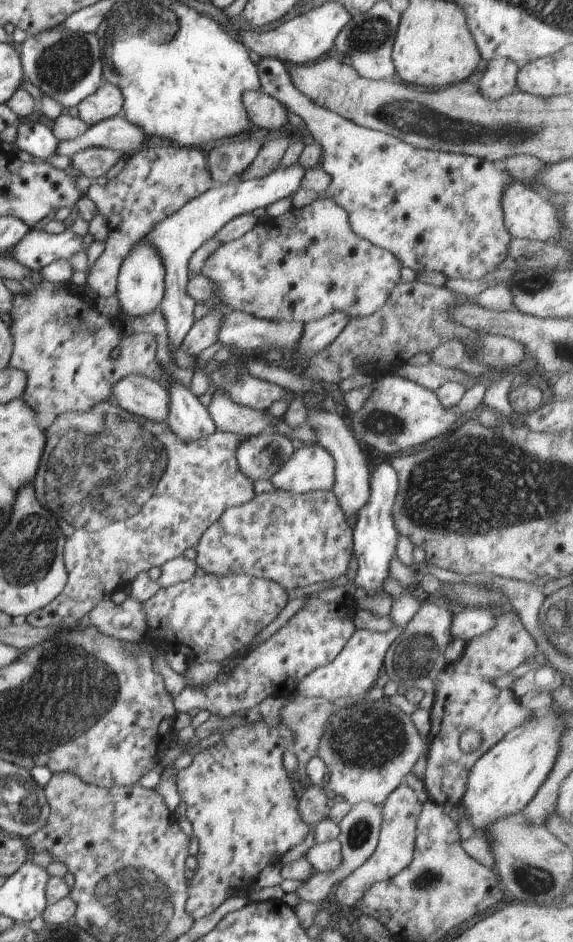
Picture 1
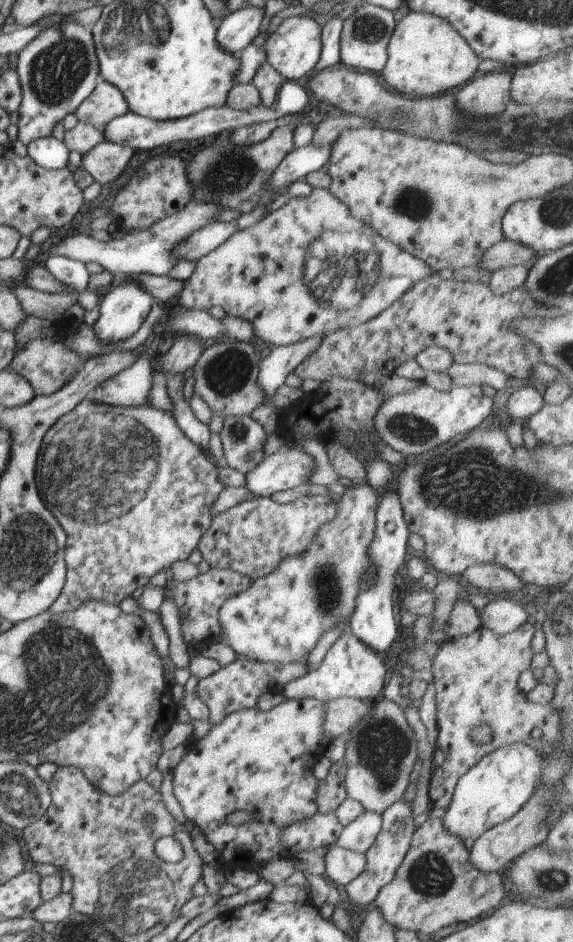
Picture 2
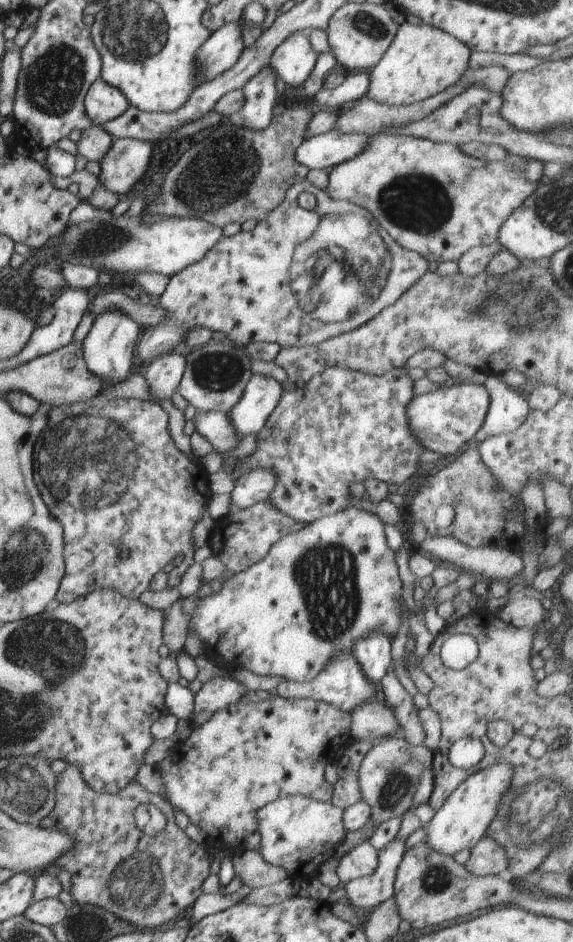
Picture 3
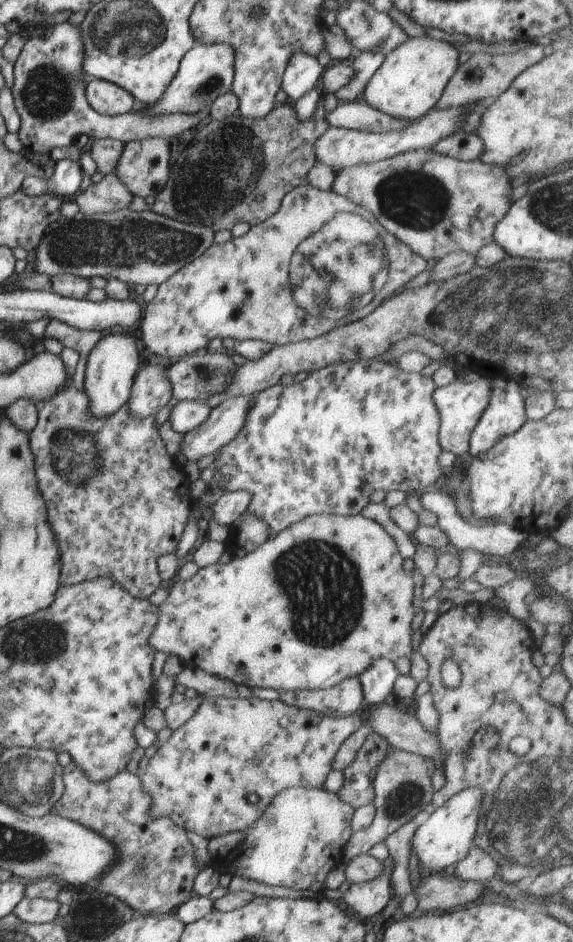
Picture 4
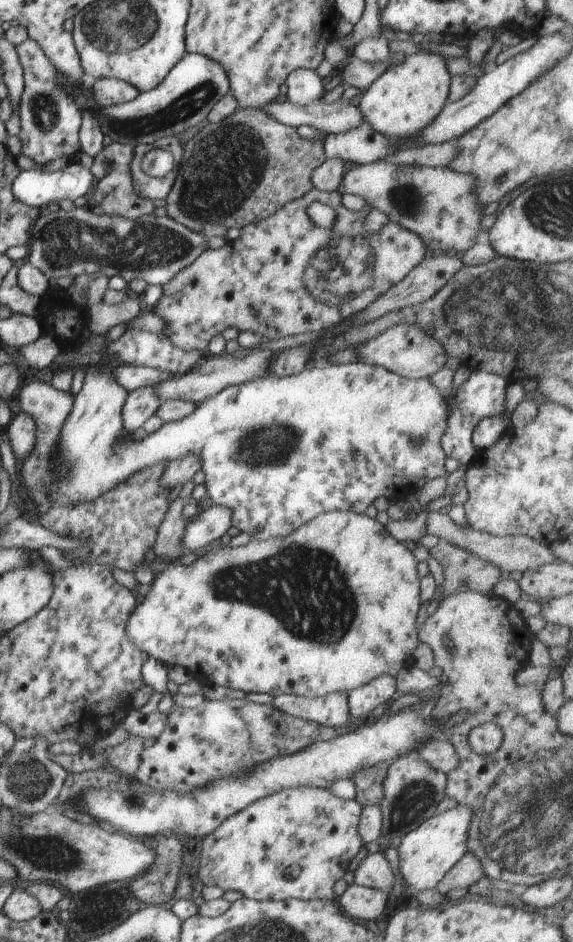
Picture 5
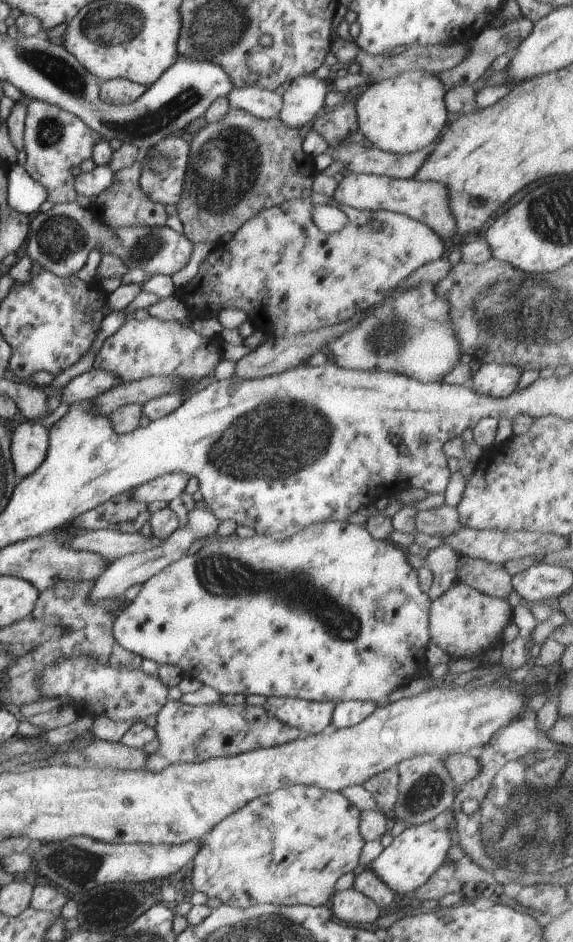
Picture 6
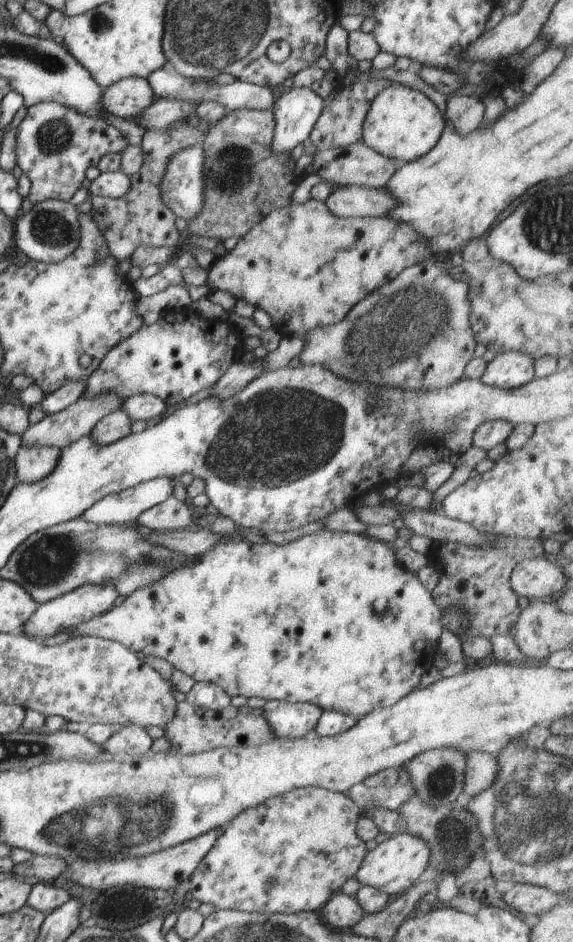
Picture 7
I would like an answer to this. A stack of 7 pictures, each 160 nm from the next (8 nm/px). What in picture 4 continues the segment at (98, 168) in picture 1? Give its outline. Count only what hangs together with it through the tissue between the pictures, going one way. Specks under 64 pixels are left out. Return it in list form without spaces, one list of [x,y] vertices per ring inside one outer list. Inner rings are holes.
[[[160,137],[127,142],[118,159],[115,173],[133,196],[148,198],[166,186],[170,144]]]

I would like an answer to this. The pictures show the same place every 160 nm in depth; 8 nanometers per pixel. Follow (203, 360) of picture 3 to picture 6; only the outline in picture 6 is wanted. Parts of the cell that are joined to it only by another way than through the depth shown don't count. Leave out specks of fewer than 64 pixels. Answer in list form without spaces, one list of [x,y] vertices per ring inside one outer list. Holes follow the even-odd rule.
[[[92,367],[67,384],[62,390],[61,400],[70,406],[86,399],[96,399],[102,393],[122,383],[124,380],[111,370]]]

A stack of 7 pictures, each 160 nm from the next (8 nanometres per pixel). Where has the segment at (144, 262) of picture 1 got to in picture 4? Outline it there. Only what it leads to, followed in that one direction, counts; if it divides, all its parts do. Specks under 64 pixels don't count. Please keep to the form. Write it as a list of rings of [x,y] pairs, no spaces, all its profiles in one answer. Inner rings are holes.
[[[128,332],[106,333],[88,353],[84,388],[89,398],[89,413],[93,417],[109,417],[131,397],[131,388],[138,372],[140,354],[136,338]]]

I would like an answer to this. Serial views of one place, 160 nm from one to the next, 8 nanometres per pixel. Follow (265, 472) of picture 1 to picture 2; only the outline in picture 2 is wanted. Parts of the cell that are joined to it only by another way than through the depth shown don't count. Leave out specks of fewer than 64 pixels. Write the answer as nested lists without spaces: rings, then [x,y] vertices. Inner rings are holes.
[[[251,415],[224,418],[219,436],[228,466],[244,475],[255,470],[267,456],[264,442],[269,435]]]

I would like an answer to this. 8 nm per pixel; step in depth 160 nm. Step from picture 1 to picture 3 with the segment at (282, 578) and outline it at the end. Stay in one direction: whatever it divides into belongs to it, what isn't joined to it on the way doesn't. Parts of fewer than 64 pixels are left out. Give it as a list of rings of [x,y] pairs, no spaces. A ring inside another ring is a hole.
[[[260,501],[245,509],[232,508],[224,518],[215,522],[206,544],[211,548],[213,556],[222,561],[226,571],[239,573],[260,562],[282,537],[304,526],[306,524],[285,515],[270,501]]]

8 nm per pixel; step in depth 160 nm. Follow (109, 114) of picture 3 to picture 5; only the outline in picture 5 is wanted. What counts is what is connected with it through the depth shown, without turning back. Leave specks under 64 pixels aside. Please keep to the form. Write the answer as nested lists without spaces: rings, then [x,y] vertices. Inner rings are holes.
[[[110,77],[90,81],[90,88],[100,108],[130,102],[140,94],[130,83]]]

